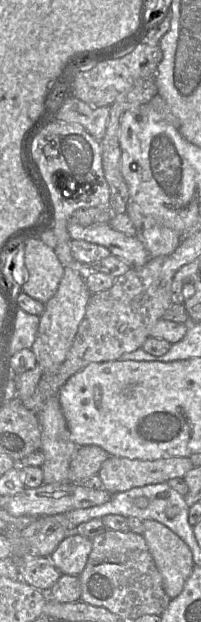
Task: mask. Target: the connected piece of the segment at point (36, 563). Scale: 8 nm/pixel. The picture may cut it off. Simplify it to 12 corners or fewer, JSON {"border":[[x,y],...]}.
{"border":[[50,557],[18,561],[21,579],[47,593],[62,575]]}

